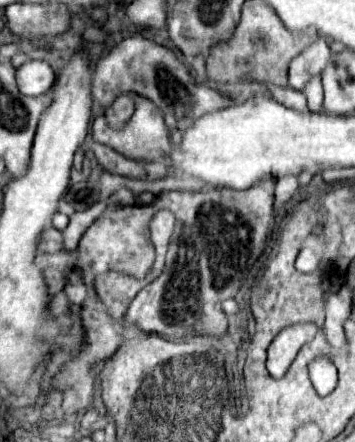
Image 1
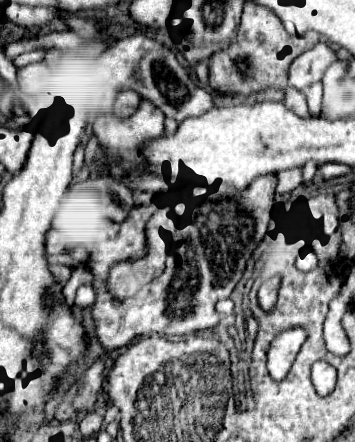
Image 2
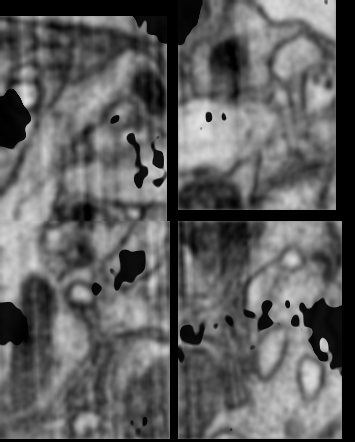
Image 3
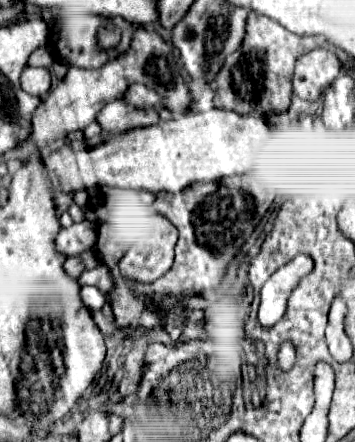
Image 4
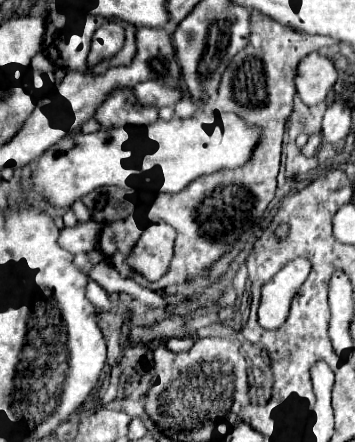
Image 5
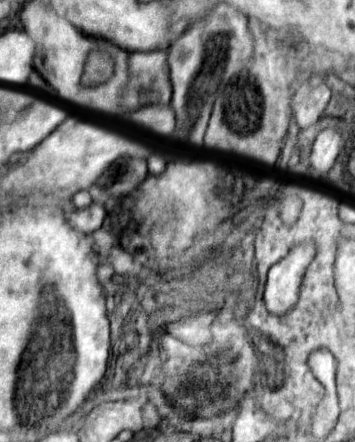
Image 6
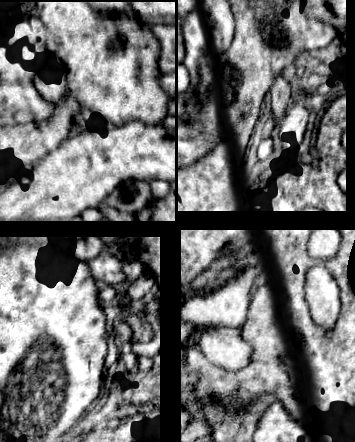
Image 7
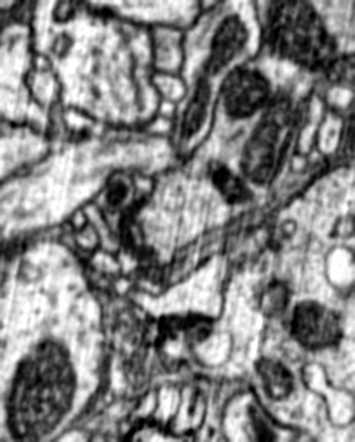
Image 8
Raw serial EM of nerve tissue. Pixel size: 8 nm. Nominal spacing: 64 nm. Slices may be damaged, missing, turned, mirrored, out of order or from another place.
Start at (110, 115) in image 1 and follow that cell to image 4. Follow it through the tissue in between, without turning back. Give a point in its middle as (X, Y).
(139, 96)

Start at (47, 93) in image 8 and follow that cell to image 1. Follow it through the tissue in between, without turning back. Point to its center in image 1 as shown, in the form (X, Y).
(34, 78)

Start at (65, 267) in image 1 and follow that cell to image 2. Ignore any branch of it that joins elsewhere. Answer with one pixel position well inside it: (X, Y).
(77, 258)

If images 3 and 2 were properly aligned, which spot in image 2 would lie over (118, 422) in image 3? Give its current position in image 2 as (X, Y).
(126, 425)

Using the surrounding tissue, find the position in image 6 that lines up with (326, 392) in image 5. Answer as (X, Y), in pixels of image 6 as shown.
(330, 380)

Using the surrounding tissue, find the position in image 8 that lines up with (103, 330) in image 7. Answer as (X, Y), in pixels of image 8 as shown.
(100, 320)

